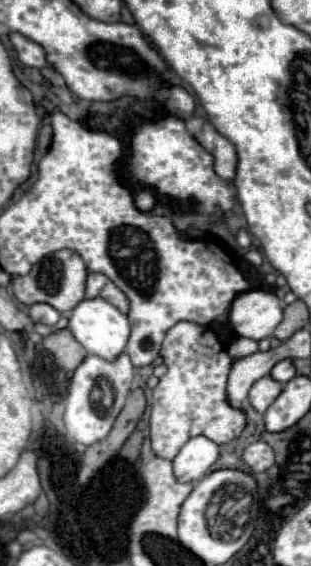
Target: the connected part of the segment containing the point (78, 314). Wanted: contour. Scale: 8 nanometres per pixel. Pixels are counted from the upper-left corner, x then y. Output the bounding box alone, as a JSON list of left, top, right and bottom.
[67,297,129,359]

